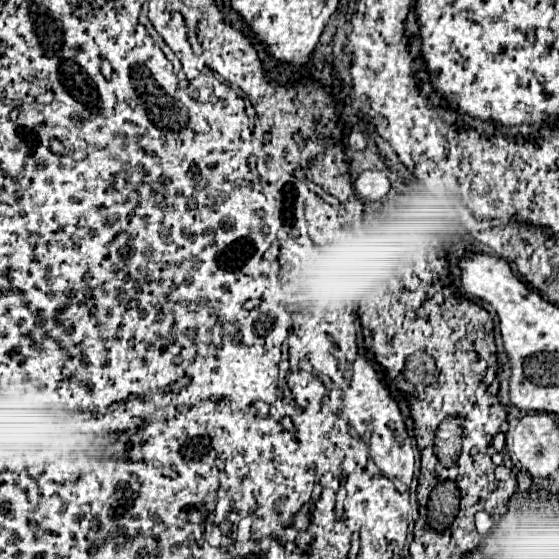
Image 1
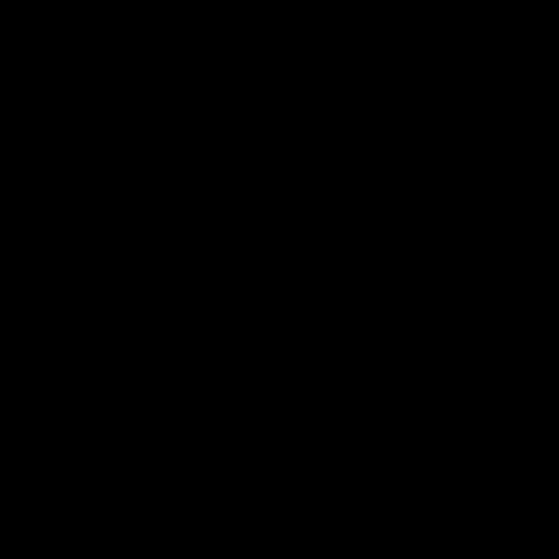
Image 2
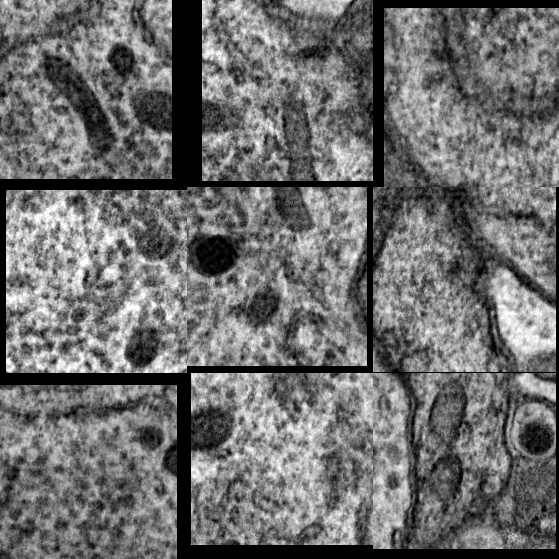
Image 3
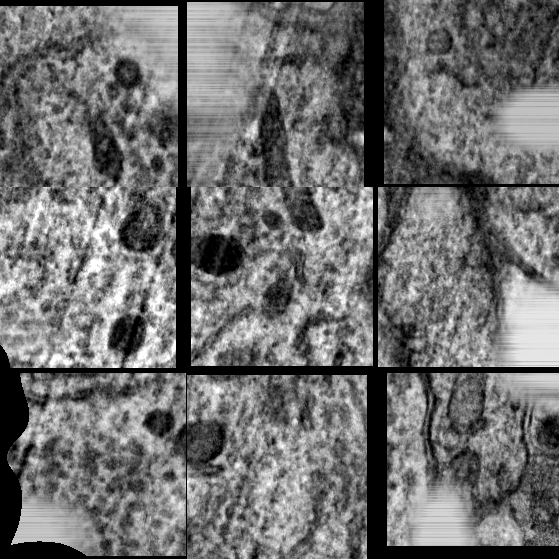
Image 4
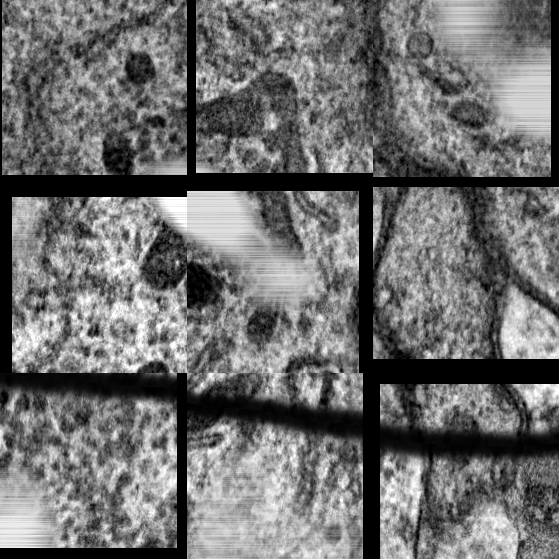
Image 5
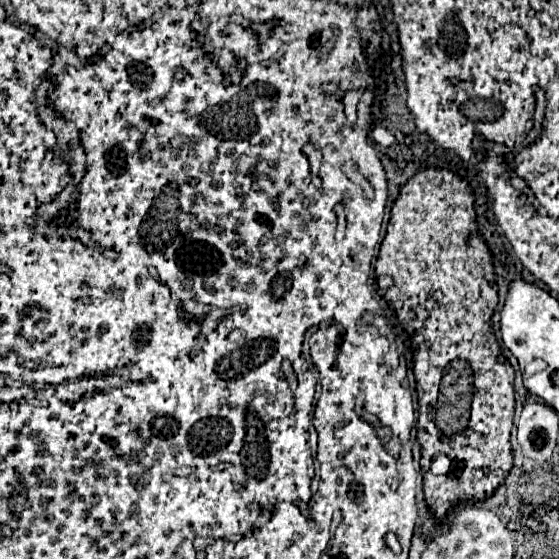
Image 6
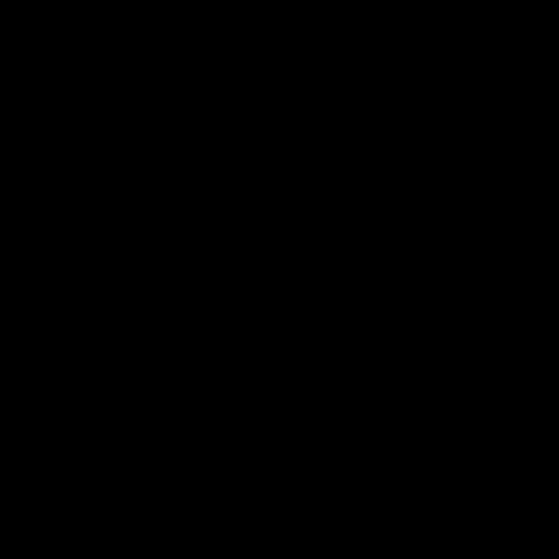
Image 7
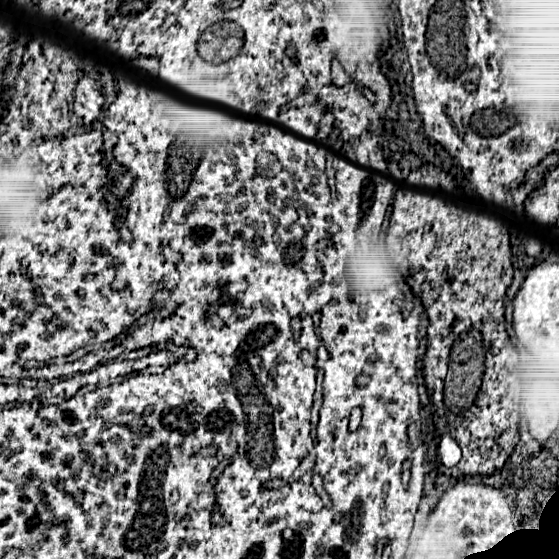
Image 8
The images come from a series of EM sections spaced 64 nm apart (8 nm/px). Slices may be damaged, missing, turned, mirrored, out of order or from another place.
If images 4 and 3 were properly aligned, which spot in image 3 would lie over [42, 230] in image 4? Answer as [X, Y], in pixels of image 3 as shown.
[59, 239]

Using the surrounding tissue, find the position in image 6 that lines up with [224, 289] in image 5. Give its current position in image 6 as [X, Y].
[239, 265]

